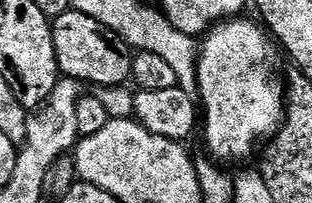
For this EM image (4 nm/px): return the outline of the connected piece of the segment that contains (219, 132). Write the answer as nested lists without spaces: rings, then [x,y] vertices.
[[[243,19],[216,24],[202,37],[199,49],[201,132],[203,128],[210,155],[219,162],[253,155],[259,140],[270,141],[279,131],[285,115],[285,84],[275,73],[276,45],[258,23]]]

